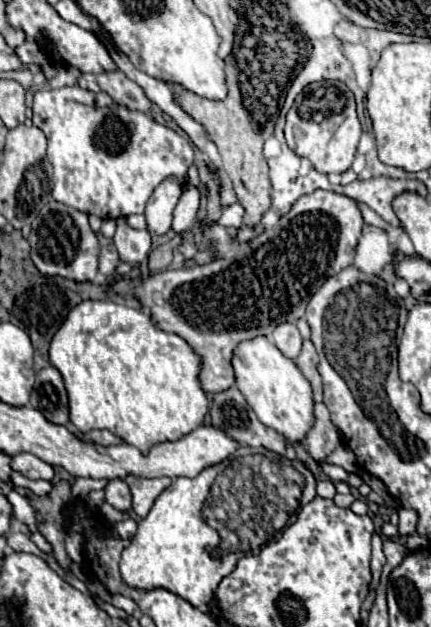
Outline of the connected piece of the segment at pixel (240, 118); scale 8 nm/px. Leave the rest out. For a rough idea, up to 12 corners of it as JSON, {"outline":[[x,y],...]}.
{"outline":[[228,63],[228,97],[178,95],[216,143],[254,229],[270,209],[264,137],[242,105]]}

